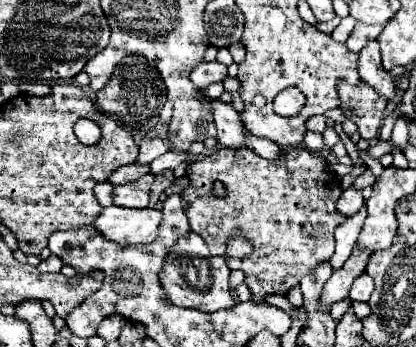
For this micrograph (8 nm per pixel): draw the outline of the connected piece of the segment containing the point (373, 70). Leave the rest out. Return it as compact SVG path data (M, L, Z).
M370 40L362 50L360 50L360 60L358 60L358 74L360 78L370 84L380 96L384 96L388 102L392 102L398 94L398 84L396 78L382 68L380 62L380 44L378 40Z

